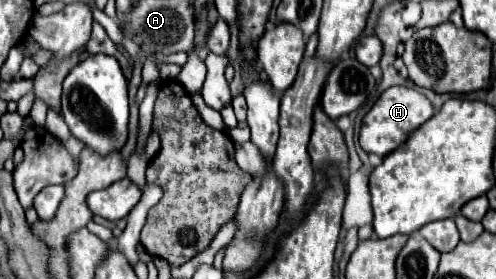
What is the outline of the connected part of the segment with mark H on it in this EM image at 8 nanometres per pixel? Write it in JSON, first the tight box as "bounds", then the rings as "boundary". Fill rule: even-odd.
{"bounds":[360,87,434,157],"boundary":[[[390,87],[386,89],[378,101],[372,105],[372,109],[366,113],[360,129],[360,147],[366,153],[376,153],[380,157],[386,157],[396,147],[400,147],[412,131],[416,131],[422,123],[426,123],[434,115],[432,103],[418,91],[408,87]]]}

